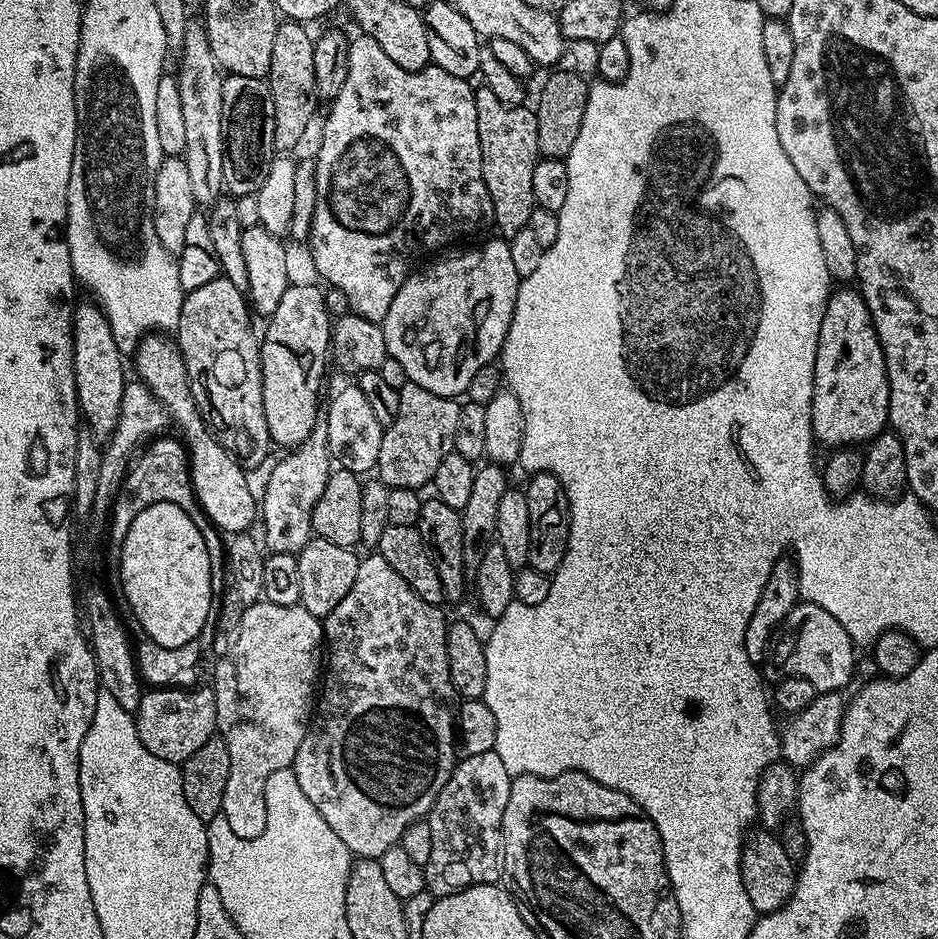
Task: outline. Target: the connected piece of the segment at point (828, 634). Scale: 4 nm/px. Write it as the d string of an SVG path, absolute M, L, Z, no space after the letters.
M801 602L790 610L778 633L778 639L770 652L773 677L797 676L810 682L817 693L840 692L852 680L856 672L856 652L850 634L842 630L842 622L822 610L822 606L814 606Z

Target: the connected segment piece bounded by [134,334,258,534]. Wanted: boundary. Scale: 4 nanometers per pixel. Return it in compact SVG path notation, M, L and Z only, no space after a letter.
M152 334L137 347L134 353L136 372L145 388L161 406L168 411L171 423L177 424L184 431L183 439L187 441L186 451L190 457L192 489L196 492L196 501L204 510L204 515L212 521L221 533L235 534L248 532L251 524L258 520L258 496L252 493L248 485L249 473L240 461L226 451L208 431L203 416L192 397L188 371L180 349L164 334Z

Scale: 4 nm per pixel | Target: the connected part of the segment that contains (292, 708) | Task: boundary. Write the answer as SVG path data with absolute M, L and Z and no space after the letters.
M261 599L260 603L245 607L230 654L215 661L216 677L210 681L210 687L216 695L216 726L219 739L224 740L226 750L230 750L230 778L226 778L226 794L222 794L220 811L238 838L258 838L262 830L266 830L266 782L277 770L291 768L298 746L302 746L302 738L306 738L318 696L323 644L321 617L310 614L310 610L299 603L278 606Z

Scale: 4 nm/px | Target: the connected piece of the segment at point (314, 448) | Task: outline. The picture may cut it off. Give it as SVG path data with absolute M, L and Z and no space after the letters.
M317 423L310 438L299 448L293 448L272 468L268 476L268 485L262 492L262 524L264 520L264 540L268 543L267 551L291 552L298 554L313 539L312 515L314 506L318 506L318 498L322 498L322 490L326 490L330 457L328 455L328 439L326 426Z

